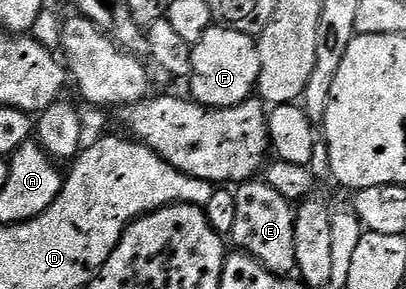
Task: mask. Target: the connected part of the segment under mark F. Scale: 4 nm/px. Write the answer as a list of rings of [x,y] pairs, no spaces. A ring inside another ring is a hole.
[[[213,26],[191,50],[190,95],[204,108],[231,108],[252,99],[259,83],[259,46],[252,37],[232,28]]]

